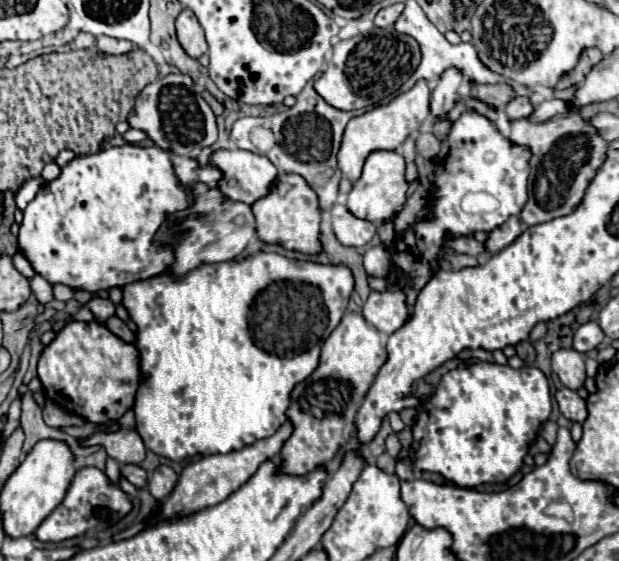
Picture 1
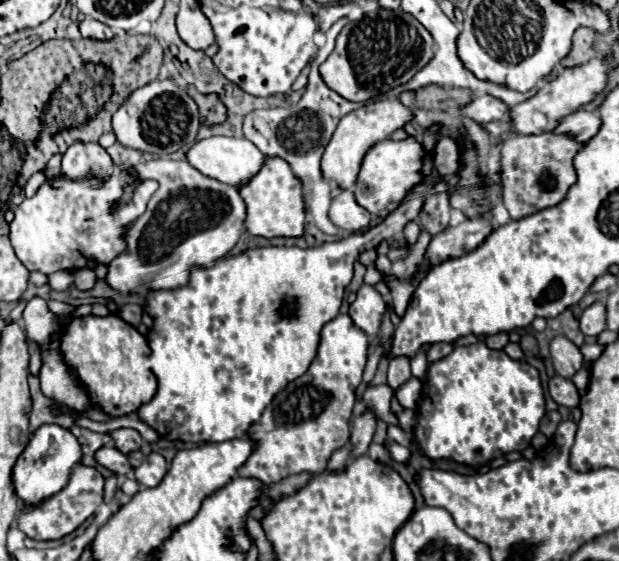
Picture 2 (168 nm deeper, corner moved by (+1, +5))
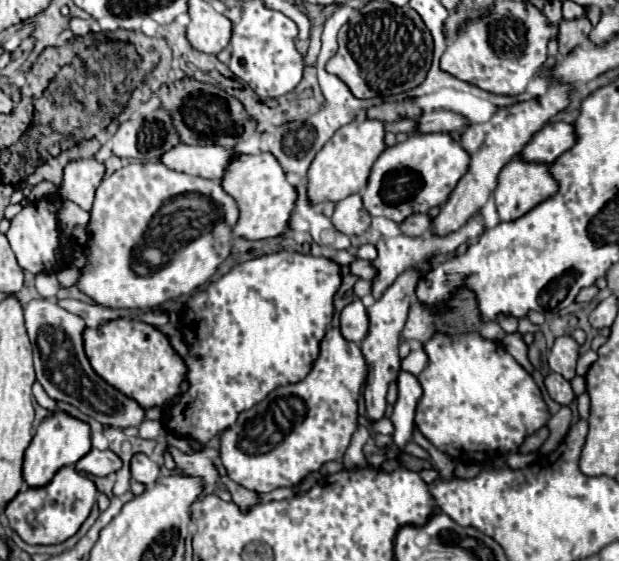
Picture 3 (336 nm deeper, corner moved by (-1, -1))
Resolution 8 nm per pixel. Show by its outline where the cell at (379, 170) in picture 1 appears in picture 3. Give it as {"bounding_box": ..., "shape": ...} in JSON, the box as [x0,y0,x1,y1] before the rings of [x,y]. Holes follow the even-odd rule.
{"bounding_box":[362,134,468,224],"shape":[[[414,134],[378,156],[362,192],[362,202],[372,216],[384,216],[402,224],[410,214],[442,206],[466,174],[468,162],[466,150],[450,134]]]}

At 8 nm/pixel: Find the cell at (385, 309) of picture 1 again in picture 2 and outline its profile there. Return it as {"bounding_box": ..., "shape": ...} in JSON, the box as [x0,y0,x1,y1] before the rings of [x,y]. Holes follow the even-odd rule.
{"bounding_box":[350,284,384,336],"shape":[[[364,284],[358,290],[356,300],[350,304],[350,318],[352,322],[366,332],[368,336],[376,336],[380,330],[380,320],[384,314],[384,300],[382,296],[374,290],[374,286]]]}

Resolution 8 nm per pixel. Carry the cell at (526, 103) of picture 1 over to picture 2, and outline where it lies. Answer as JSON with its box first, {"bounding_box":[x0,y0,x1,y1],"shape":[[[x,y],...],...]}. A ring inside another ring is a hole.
{"bounding_box":[460,94,508,122],"shape":[[[482,94],[472,98],[466,106],[460,108],[460,116],[468,116],[476,122],[490,122],[490,120],[500,120],[508,112],[508,106],[502,100],[496,100],[494,96]]]}

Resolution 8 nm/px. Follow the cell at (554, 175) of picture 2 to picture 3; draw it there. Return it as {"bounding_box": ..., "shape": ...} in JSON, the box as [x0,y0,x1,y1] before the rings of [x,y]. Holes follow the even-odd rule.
{"bounding_box":[496,156,558,222],"shape":[[[520,156],[510,160],[498,174],[498,188],[496,188],[496,208],[504,222],[514,222],[522,218],[522,214],[530,212],[536,204],[552,198],[558,192],[558,182],[550,174],[550,164],[526,162]]]}

